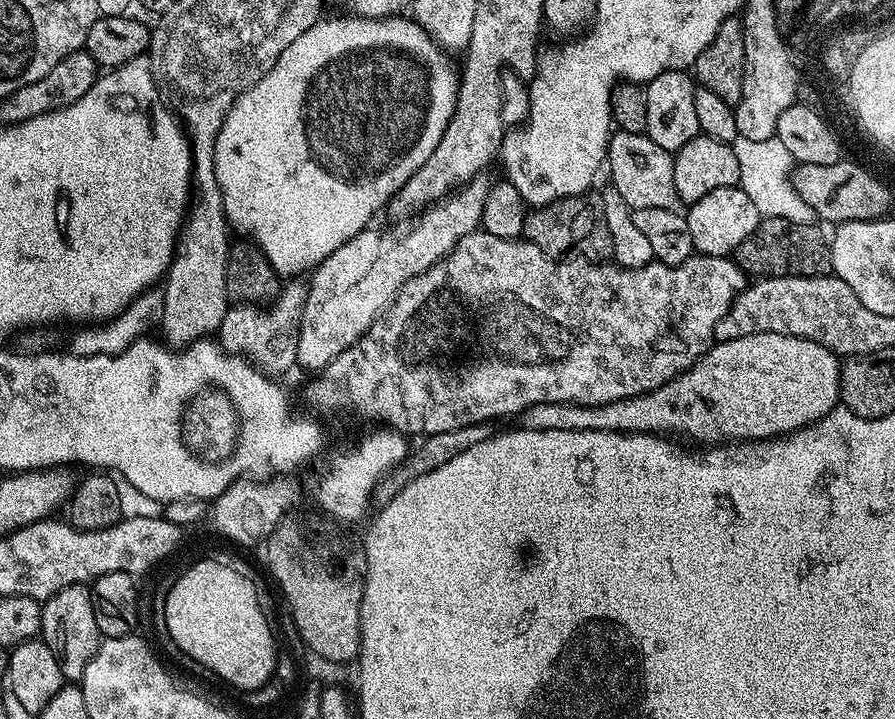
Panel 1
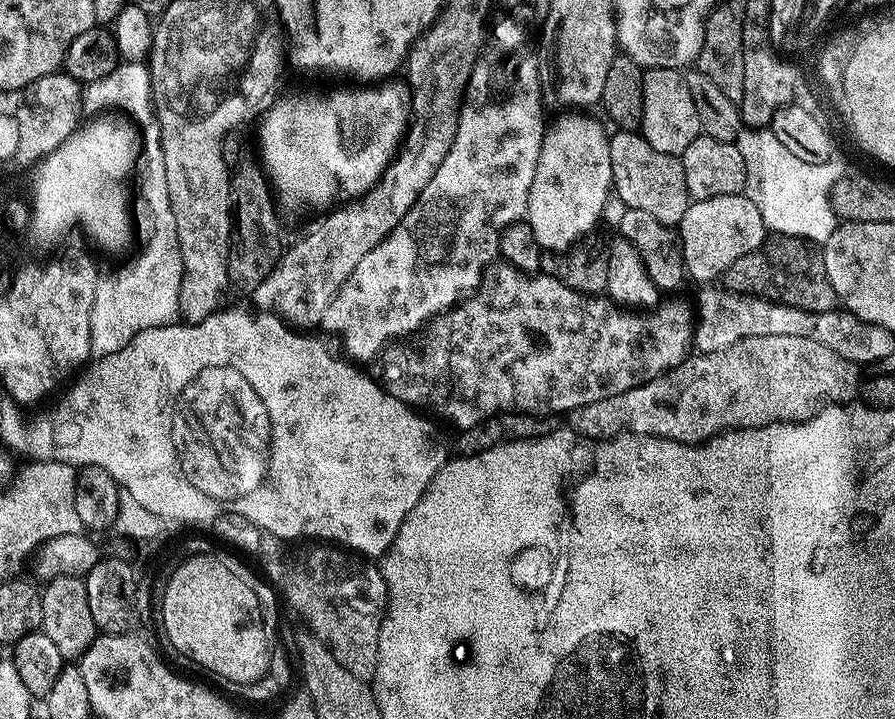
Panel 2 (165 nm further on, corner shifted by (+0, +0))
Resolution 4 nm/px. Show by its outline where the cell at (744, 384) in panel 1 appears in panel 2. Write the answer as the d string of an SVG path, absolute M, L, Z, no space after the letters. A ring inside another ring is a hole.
M766 334L754 338L742 338L725 348L719 348L713 352L702 352L689 355L681 364L674 366L669 372L663 372L650 382L638 386L634 390L626 390L622 394L614 394L614 398L598 398L598 402L590 402L586 406L578 406L567 413L566 419L570 427L576 431L575 435L587 438L589 441L610 440L614 436L631 434L634 436L657 436L663 440L673 440L683 444L702 444L721 432L730 432L738 428L761 428L767 424L795 424L802 420L809 420L822 408L830 404L842 404L851 401L851 396L857 393L862 379L862 372L852 361L834 354L830 346L822 346L822 342L814 342L814 338L802 338L794 334Z

